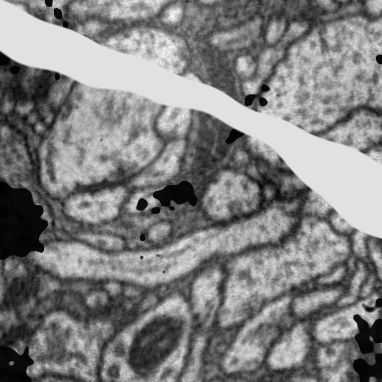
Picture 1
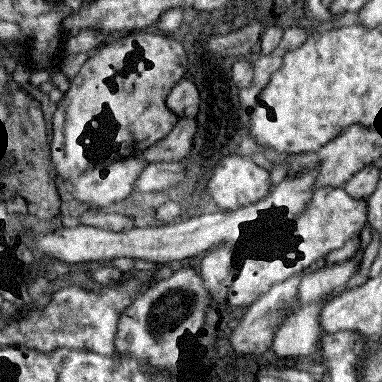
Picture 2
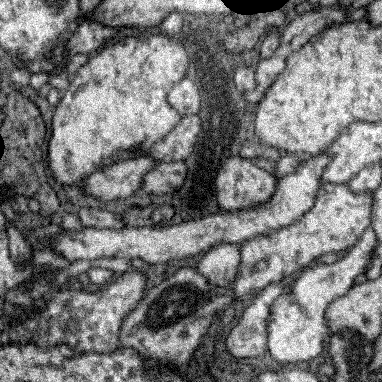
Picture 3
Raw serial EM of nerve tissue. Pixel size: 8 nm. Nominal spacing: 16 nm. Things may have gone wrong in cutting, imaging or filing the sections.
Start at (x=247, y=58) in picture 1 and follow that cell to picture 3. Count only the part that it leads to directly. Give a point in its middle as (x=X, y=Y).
(x=244, y=75)

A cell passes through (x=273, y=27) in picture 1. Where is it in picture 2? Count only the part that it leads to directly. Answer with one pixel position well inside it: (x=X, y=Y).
(x=272, y=38)

